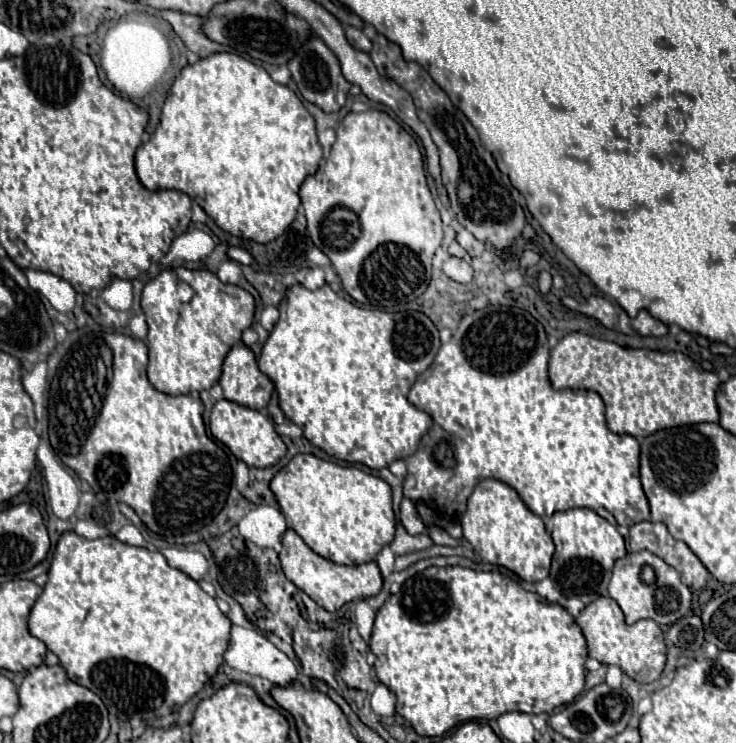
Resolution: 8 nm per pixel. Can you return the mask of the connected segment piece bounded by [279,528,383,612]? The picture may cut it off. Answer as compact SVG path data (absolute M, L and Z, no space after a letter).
M291 528L283 534L283 550L279 552L279 560L281 560L281 568L283 568L285 576L299 590L303 590L307 596L311 596L319 606L327 608L329 612L339 610L343 604L347 604L351 600L375 596L383 586L383 578L381 578L381 572L375 562L367 562L367 564L359 564L359 566L335 564L335 562L315 554L301 540L301 536Z

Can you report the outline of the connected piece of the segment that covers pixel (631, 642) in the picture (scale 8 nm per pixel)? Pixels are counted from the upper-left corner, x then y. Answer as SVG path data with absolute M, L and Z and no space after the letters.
M599 596L597 600L593 600L581 610L581 614L575 620L585 634L591 658L603 664L619 666L627 676L631 676L637 682L655 682L661 676L667 662L667 648L663 640L663 630L657 622L639 620L637 624L629 626L617 602L609 596Z

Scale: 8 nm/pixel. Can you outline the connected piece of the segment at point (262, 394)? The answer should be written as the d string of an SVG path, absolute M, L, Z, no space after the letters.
M235 344L229 350L219 384L227 400L253 410L265 410L273 392L273 382L259 370L253 350L245 344Z

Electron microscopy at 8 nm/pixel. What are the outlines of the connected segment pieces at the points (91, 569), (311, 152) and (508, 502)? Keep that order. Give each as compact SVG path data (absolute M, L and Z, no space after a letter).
M65 532L61 536L57 548L55 548L53 562L51 562L51 568L49 568L49 580L43 588L43 594L39 596L39 600L35 602L35 606L29 614L29 632L35 638L43 640L47 644L47 648L59 656L59 662L63 664L63 668L67 670L71 680L75 680L77 684L83 684L85 688L95 692L105 702L109 714L113 714L113 716L117 716L119 720L125 720L125 722L139 722L139 720L153 720L153 718L161 718L161 716L167 716L171 712L177 712L187 700L191 700L205 686L205 682L211 676L217 674L219 666L223 664L223 652L227 650L227 644L229 644L231 622L219 610L217 600L211 598L199 586L199 582L195 582L191 576L187 576L185 572L169 566L161 552L157 552L157 550L151 552L147 548L137 548L137 546L123 544L115 536L87 540L87 538L77 536L75 532Z
M219 52L183 68L177 76L155 134L135 154L135 170L147 190L181 190L225 232L267 244L281 236L295 220L301 204L299 188L307 176L315 174L321 156L315 120L297 94L273 82L265 68L237 54Z
M495 478L481 480L467 500L461 526L465 540L483 562L505 566L525 582L539 582L549 576L549 566L555 552L553 540L545 530L543 520L533 514L523 504L519 494L505 482Z

